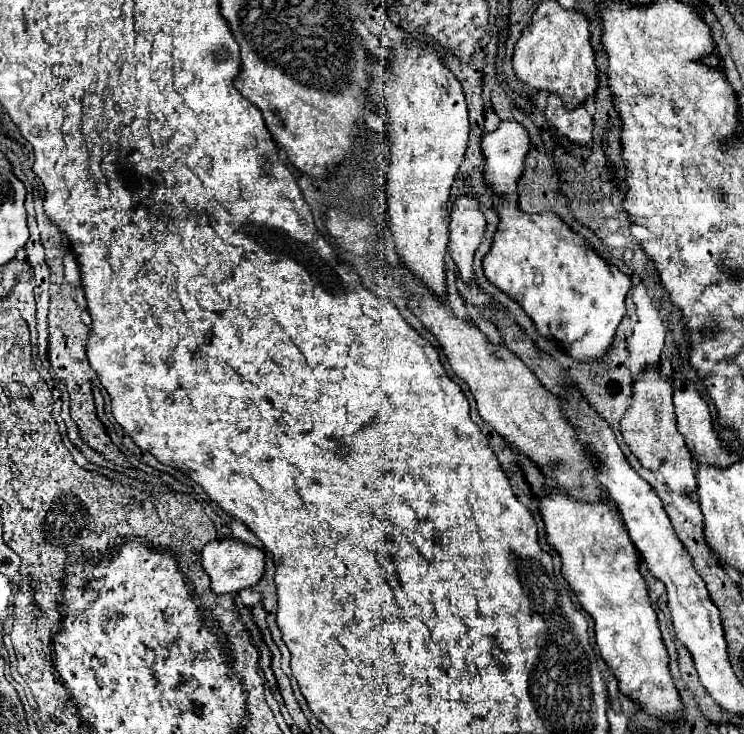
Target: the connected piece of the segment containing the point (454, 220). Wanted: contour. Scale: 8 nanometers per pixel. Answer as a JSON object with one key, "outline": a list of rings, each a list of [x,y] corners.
{"outline":[[[460,196],[454,202],[452,214],[450,214],[448,252],[464,284],[474,282],[476,278],[472,270],[472,256],[482,240],[484,228],[486,228],[486,220],[478,208],[478,202],[474,198]]]}

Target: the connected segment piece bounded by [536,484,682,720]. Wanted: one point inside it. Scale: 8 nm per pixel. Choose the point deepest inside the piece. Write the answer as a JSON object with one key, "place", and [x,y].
{"place":[599,561]}

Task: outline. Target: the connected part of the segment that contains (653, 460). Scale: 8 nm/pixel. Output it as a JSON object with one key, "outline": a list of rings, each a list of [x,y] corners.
{"outline":[[[658,368],[644,370],[632,388],[632,404],[620,420],[620,432],[640,460],[640,464],[648,470],[658,472],[670,490],[690,492],[696,488],[696,472],[692,468],[692,454],[686,448],[682,434],[676,428],[676,414],[672,406],[672,384],[660,374]]]}

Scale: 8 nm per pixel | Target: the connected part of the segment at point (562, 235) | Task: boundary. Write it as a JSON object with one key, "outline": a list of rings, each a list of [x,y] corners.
{"outline":[[[502,120],[494,132],[486,132],[482,136],[480,148],[484,158],[484,182],[492,190],[494,198],[498,200],[498,206],[494,206],[494,210],[500,218],[498,230],[492,240],[492,248],[482,260],[484,276],[526,310],[526,314],[534,320],[542,336],[562,342],[562,346],[572,358],[578,358],[578,360],[600,358],[610,348],[616,328],[626,314],[624,298],[632,286],[632,278],[620,272],[618,268],[614,268],[614,274],[612,274],[608,262],[588,244],[586,238],[576,234],[558,214],[554,212],[526,214],[520,210],[518,180],[524,174],[526,156],[530,152],[530,138],[528,138],[528,132],[518,122]]]}

